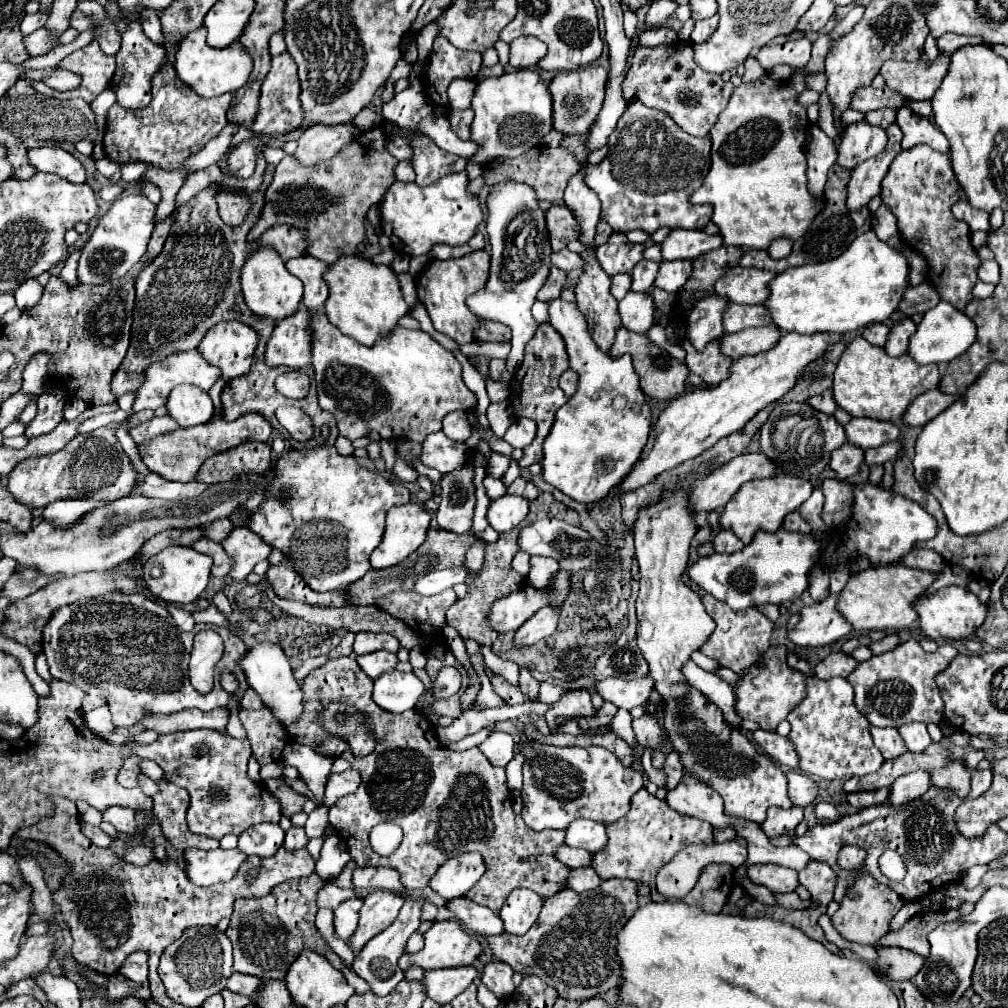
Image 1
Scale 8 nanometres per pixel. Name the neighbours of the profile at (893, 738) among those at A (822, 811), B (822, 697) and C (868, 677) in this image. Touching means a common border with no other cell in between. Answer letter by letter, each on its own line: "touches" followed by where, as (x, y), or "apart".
A: apart
B: touches (874, 744)
C: touches (885, 727)

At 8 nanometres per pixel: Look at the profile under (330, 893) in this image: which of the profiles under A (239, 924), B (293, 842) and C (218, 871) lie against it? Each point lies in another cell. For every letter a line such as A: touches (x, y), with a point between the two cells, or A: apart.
A: touches (317, 894)
B: apart
C: apart

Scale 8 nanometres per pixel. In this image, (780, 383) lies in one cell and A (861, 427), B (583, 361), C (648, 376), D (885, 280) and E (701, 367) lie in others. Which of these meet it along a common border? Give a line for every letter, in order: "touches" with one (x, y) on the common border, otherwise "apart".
A: apart
B: touches (638, 457)
C: touches (678, 396)
D: touches (812, 334)
E: touches (723, 378)

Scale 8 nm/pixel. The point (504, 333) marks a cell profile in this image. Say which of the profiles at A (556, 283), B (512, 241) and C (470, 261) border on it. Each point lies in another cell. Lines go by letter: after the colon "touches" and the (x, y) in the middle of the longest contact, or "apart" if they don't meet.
A: apart
B: touches (502, 323)
C: touches (474, 329)

